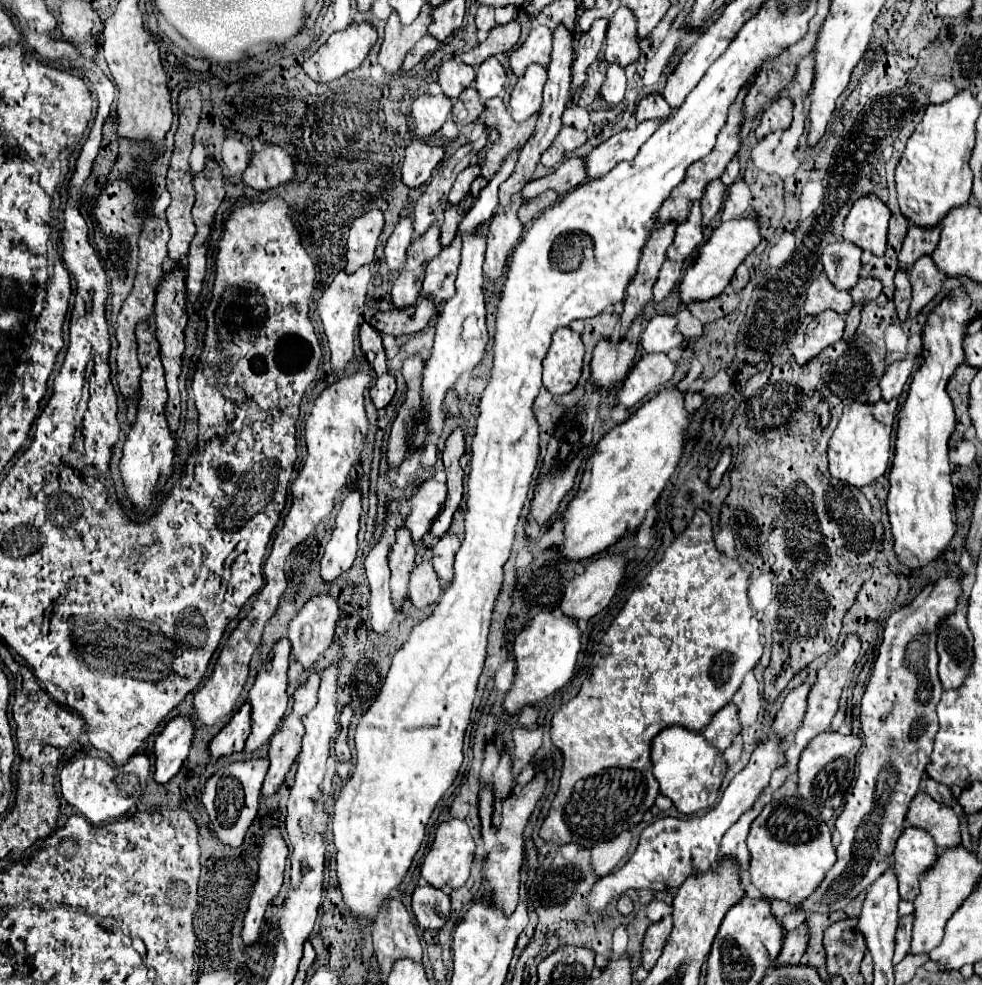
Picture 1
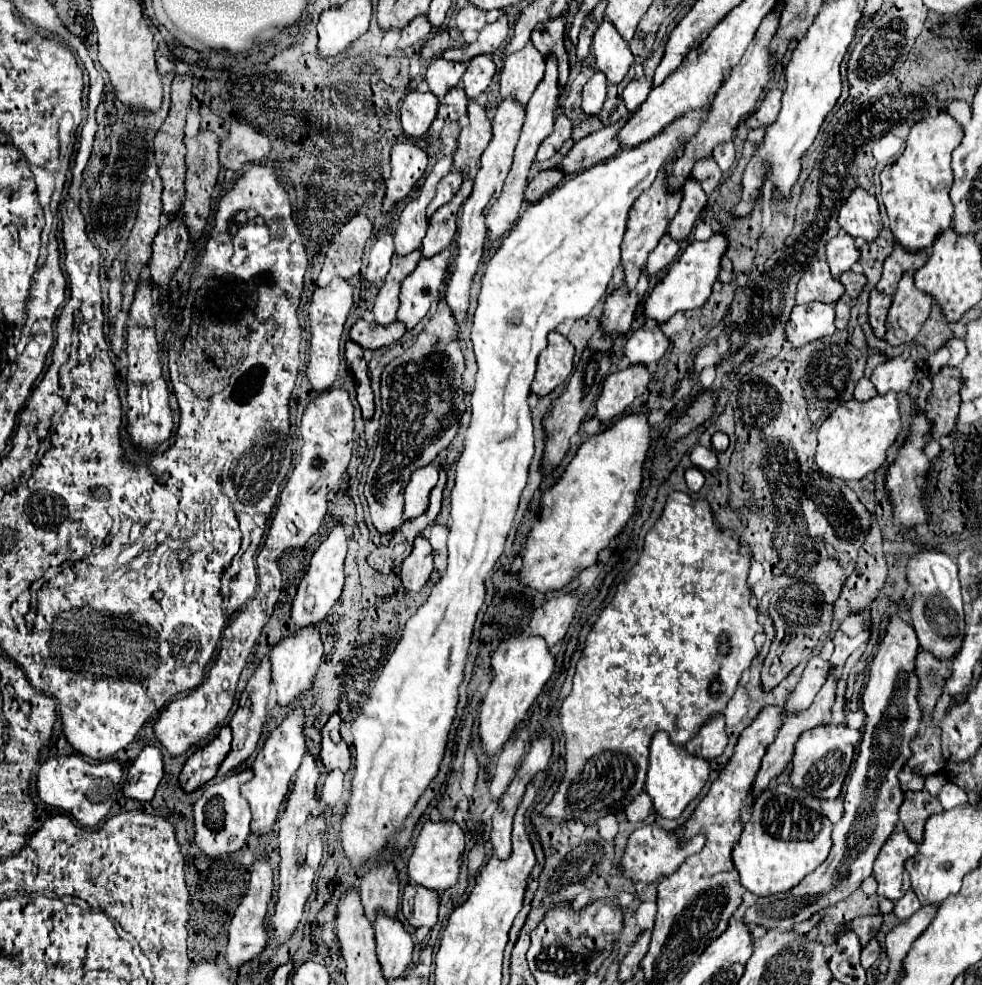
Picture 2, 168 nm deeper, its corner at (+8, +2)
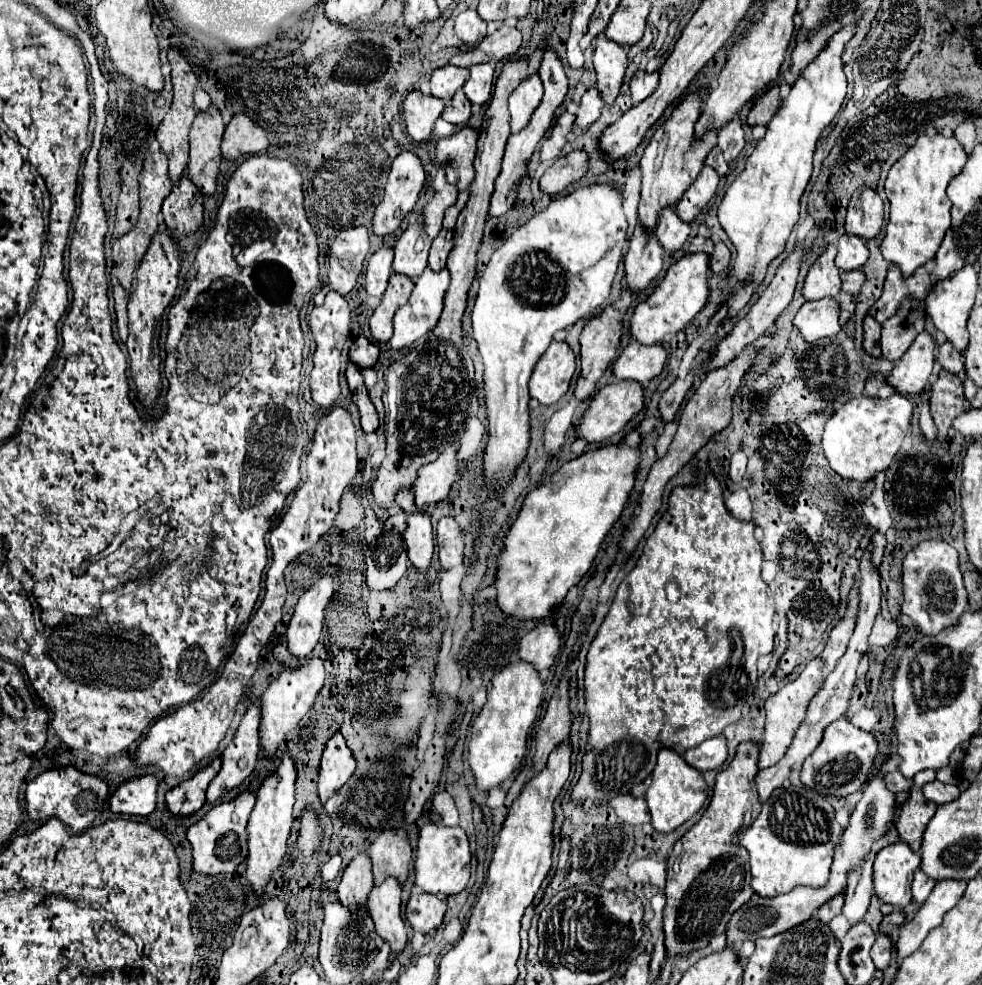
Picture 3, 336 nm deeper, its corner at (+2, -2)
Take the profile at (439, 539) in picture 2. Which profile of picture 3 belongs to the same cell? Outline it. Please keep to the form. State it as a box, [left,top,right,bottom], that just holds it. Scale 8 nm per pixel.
[437,517,463,569]

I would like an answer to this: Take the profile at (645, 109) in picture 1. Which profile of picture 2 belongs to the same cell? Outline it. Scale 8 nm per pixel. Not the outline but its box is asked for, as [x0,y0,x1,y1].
[623,75,653,113]

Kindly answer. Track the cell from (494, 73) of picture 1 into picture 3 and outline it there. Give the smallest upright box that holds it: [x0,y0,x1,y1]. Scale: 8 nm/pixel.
[463,63,493,105]

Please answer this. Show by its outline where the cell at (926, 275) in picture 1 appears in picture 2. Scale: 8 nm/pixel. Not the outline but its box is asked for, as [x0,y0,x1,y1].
[885,273,931,347]

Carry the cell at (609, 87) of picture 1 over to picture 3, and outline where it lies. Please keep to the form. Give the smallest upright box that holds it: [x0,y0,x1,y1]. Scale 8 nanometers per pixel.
[575,87,605,129]

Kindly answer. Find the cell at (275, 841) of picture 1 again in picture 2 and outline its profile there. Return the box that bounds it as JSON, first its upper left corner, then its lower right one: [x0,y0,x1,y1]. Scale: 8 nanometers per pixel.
[225,861,273,967]

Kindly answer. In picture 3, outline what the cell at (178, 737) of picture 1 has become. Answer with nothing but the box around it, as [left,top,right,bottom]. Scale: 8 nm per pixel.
[109,775,159,815]

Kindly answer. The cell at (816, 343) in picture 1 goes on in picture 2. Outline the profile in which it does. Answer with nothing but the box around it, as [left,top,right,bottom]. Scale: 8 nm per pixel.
[785,303,835,347]

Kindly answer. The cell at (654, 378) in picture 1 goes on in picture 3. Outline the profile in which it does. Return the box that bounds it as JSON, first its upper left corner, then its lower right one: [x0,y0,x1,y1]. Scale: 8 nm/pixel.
[577,381,645,443]

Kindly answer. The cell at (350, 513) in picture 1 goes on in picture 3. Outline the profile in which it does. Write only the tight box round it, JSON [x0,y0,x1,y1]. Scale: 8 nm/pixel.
[287,573,335,659]

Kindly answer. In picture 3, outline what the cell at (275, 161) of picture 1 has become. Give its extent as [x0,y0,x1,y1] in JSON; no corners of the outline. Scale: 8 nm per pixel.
[223,115,269,161]

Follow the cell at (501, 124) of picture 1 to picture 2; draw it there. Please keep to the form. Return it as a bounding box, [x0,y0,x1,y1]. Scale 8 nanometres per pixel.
[453,101,491,179]

